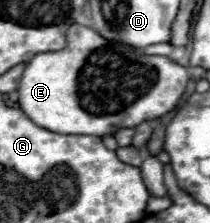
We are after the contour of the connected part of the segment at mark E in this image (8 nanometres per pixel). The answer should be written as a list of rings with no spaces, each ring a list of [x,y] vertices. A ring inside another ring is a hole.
[[[74,23],[66,33],[64,49],[38,53],[26,63],[18,103],[38,127],[54,133],[102,137],[172,111],[188,79],[188,69],[168,57],[146,55],[142,49],[106,41],[96,29]]]

